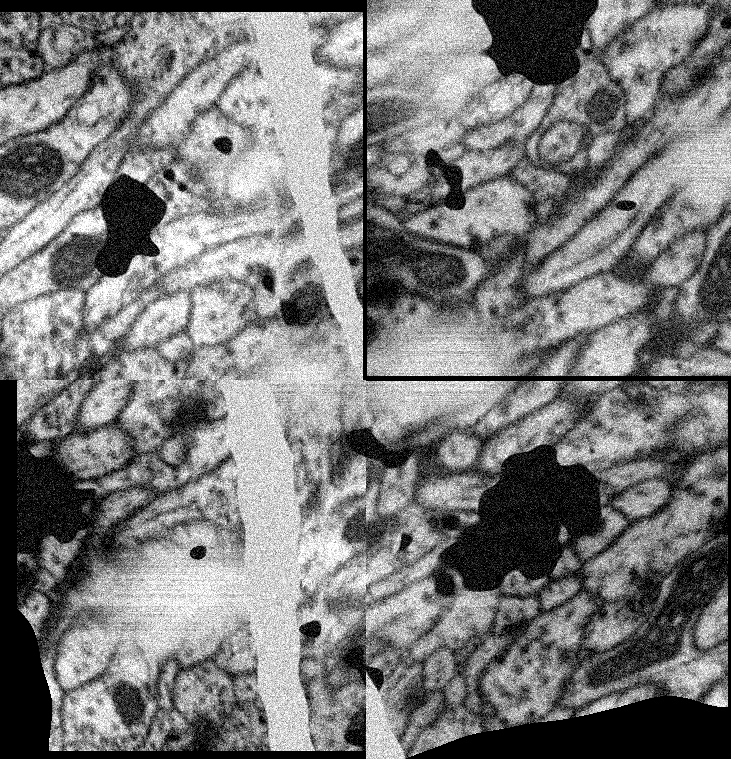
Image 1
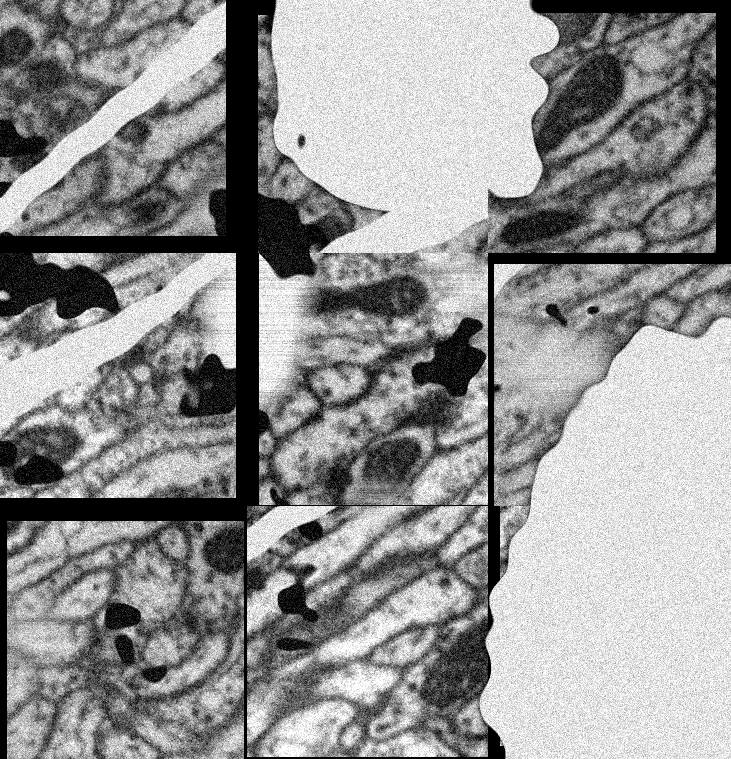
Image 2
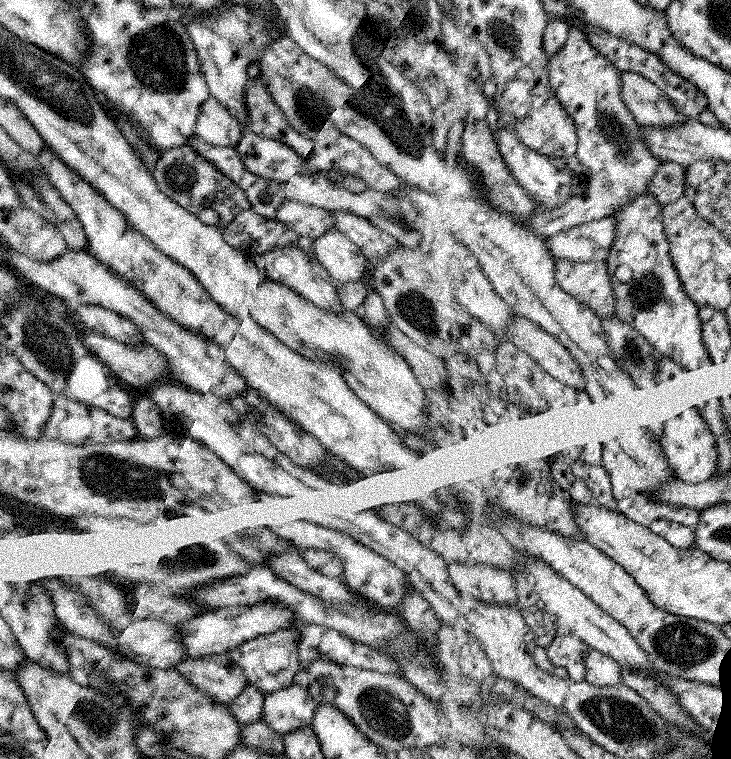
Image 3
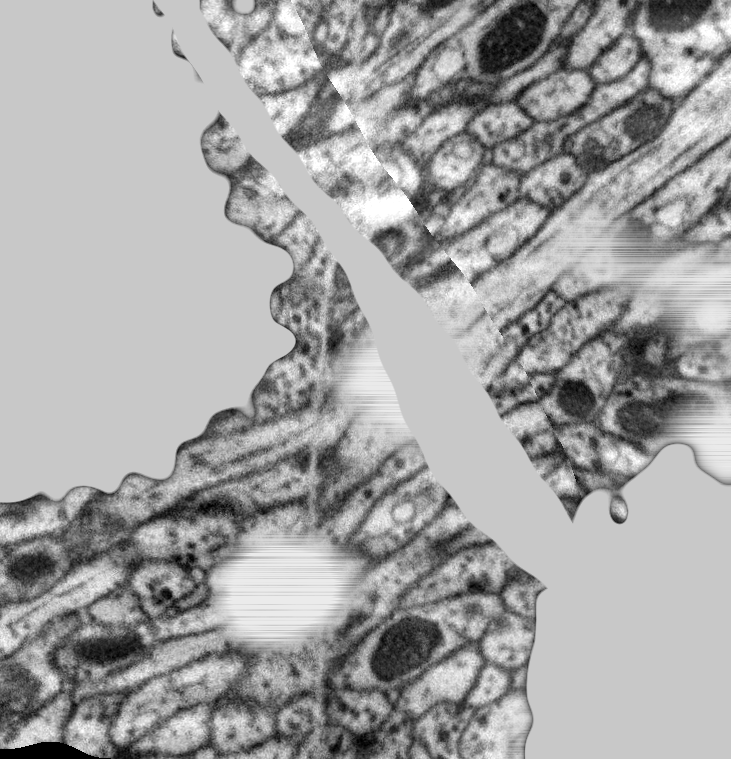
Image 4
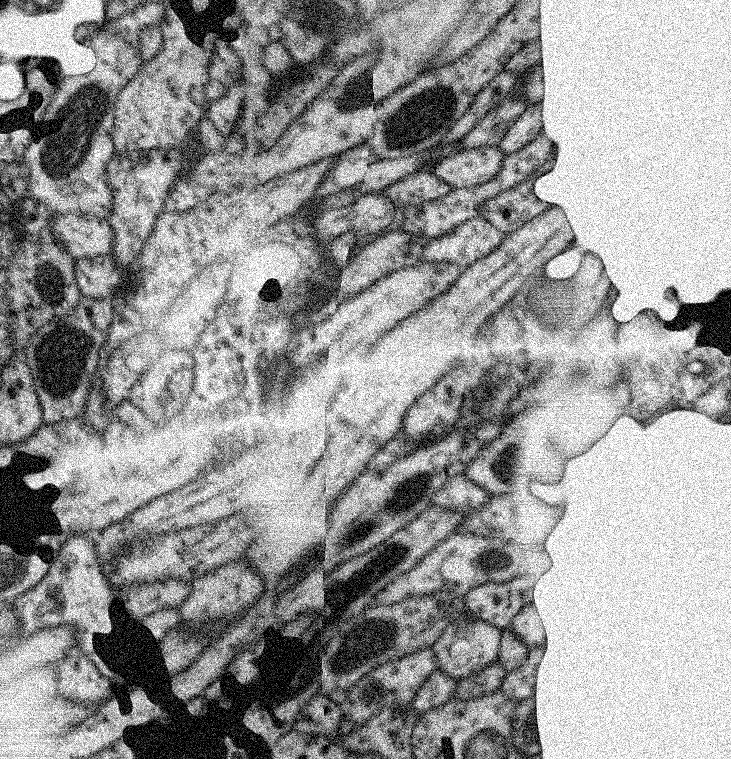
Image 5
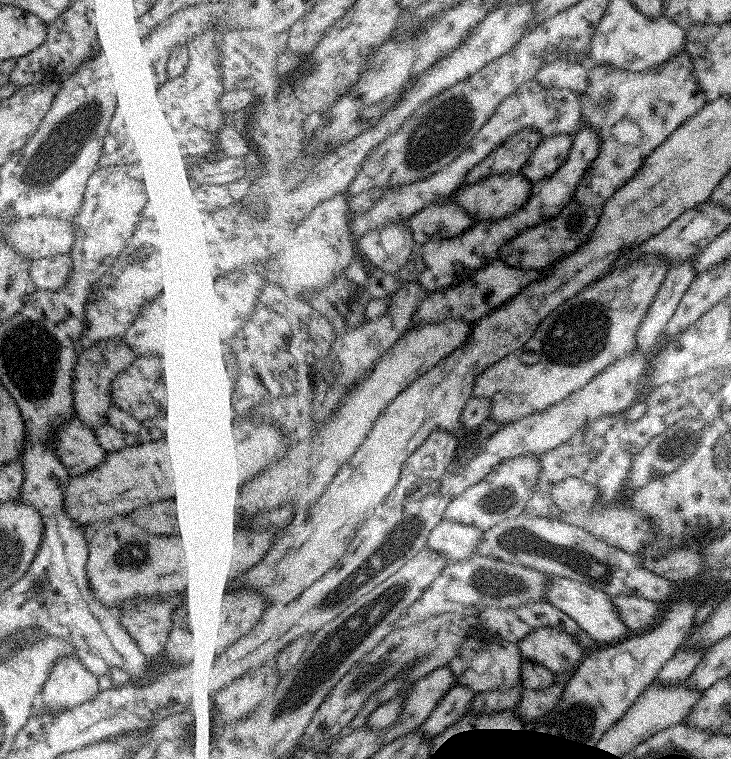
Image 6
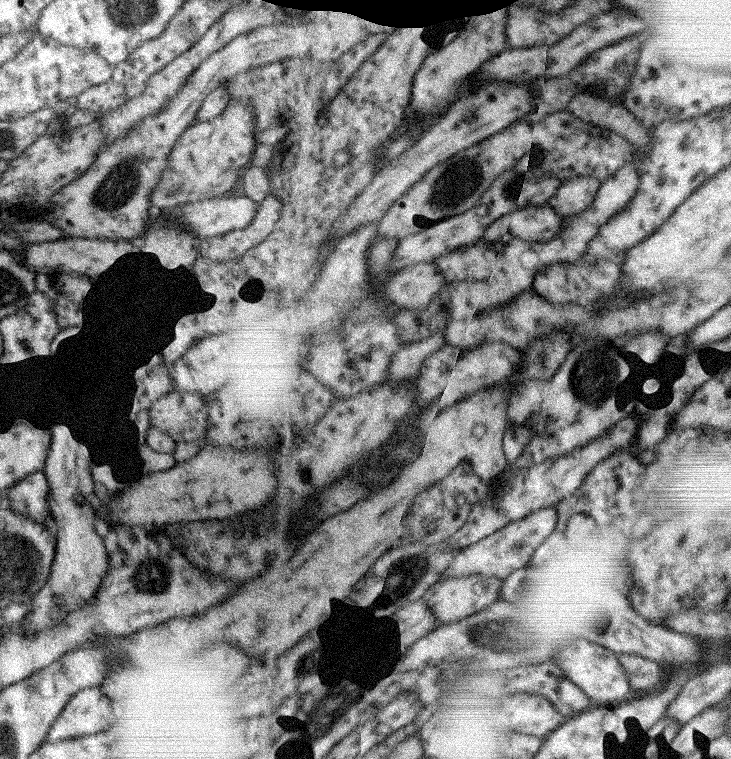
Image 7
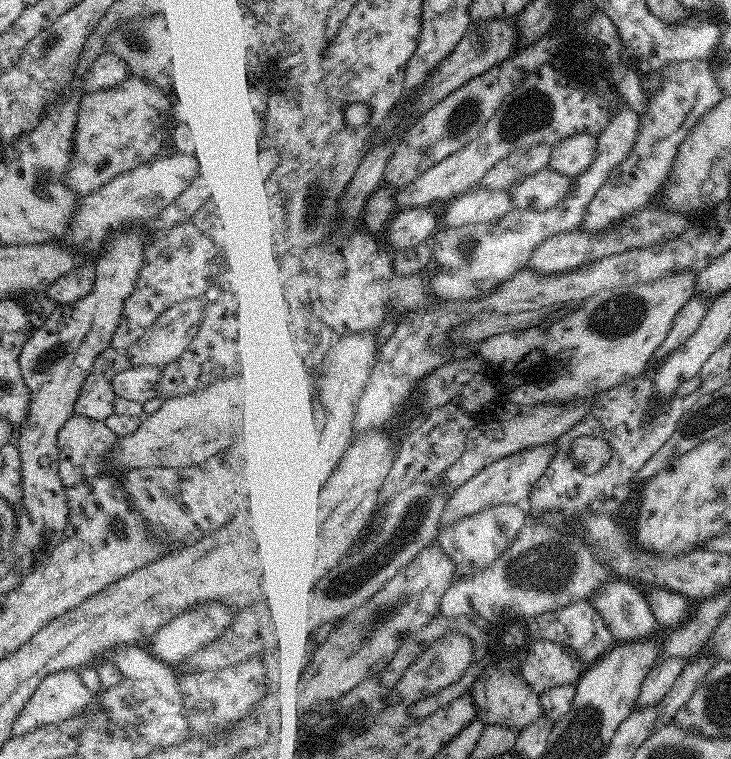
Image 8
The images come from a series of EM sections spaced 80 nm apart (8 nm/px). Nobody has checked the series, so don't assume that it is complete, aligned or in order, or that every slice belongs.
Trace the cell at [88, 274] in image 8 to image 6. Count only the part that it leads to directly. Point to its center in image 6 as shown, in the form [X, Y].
[53, 272]

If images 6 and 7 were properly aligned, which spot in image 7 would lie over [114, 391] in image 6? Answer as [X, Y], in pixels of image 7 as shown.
[156, 411]

